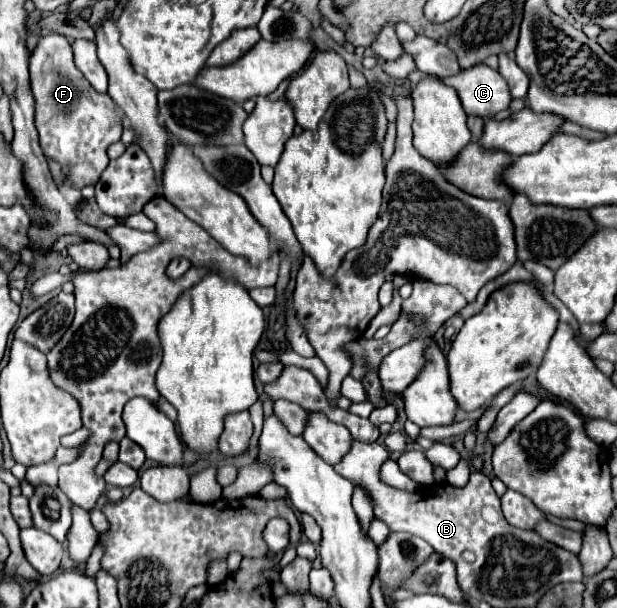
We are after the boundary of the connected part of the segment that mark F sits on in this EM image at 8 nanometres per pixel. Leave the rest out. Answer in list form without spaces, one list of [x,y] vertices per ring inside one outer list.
[[[50,33],[40,39],[30,55],[30,85],[38,109],[40,147],[46,159],[58,161],[64,169],[64,177],[72,185],[94,185],[108,165],[108,145],[120,141],[124,121],[122,111],[108,95],[96,93],[90,87],[74,65],[72,43],[60,33]]]

